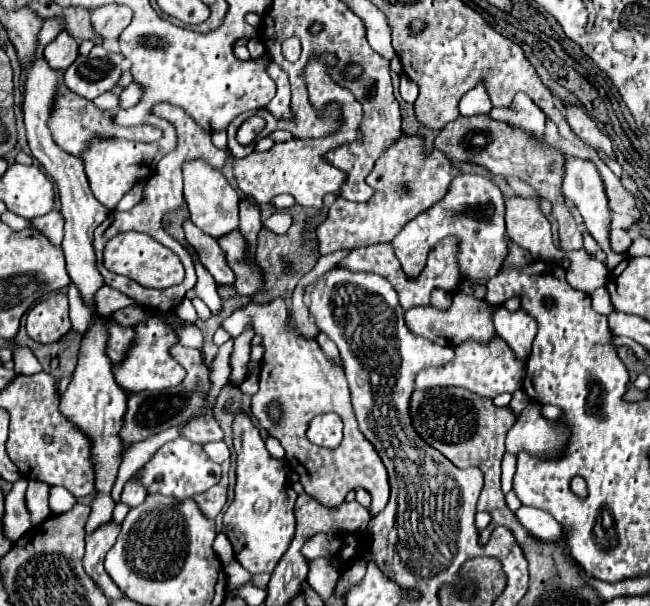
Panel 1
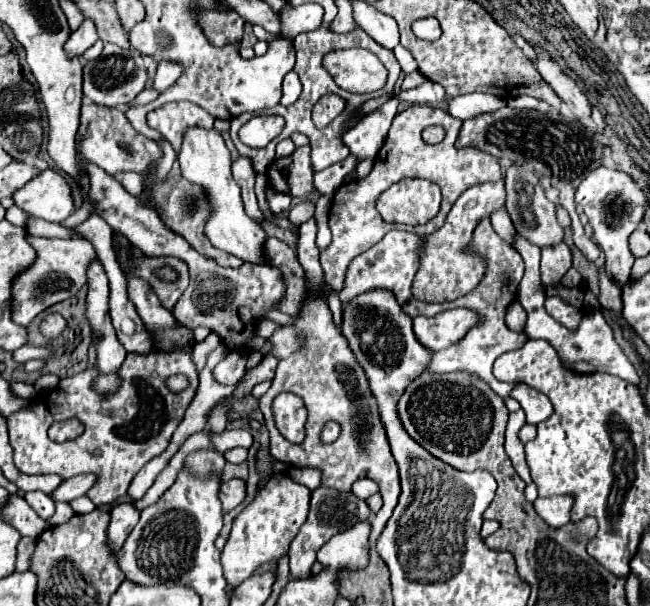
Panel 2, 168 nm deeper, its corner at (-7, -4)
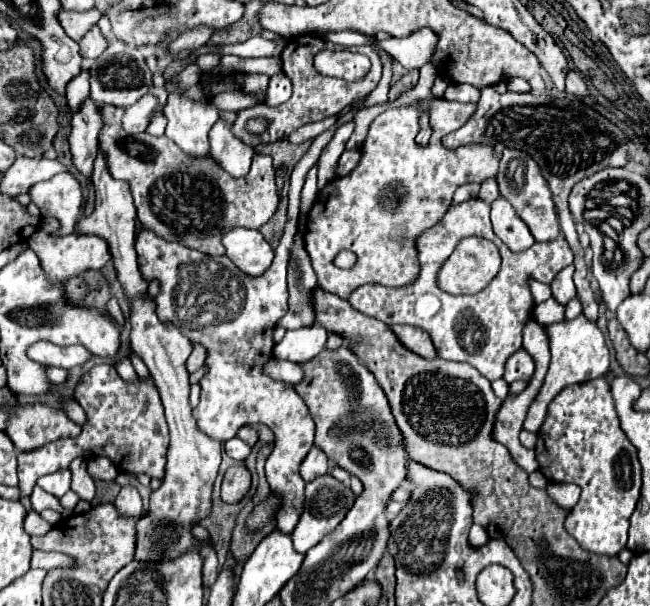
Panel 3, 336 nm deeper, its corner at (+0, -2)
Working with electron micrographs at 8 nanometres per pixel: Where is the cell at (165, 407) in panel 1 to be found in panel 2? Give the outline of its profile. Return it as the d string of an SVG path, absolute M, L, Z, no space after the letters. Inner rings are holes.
M189 344L181 346L181 348L173 348L173 350L151 348L147 354L129 352L119 370L123 384L121 384L119 392L113 396L101 396L91 390L91 380L95 378L95 374L97 372L81 372L81 374L59 380L59 384L53 390L45 390L43 396L41 394L35 396L27 408L13 412L7 418L7 422L9 422L9 440L13 446L13 454L15 454L15 466L21 472L25 472L25 474L59 474L63 480L73 478L77 474L97 474L97 486L93 486L93 490L89 490L87 498L95 506L101 506L101 504L109 504L109 502L125 496L133 476L151 458L159 456L167 448L171 434L183 420L185 410L197 392L199 376L197 376L197 368L193 362L193 346L189 346ZM171 374L185 374L189 378L189 388L179 394L169 392L165 386L165 378ZM59 418L77 418L79 422L85 424L85 432L79 438L63 442L63 444L51 442L47 436L47 430Z

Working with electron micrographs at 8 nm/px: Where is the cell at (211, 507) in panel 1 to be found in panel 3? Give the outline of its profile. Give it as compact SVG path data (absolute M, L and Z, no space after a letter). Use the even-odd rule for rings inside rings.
M244 464L228 468L222 482L222 500L228 504L240 502L250 490L250 482L252 482L252 476Z

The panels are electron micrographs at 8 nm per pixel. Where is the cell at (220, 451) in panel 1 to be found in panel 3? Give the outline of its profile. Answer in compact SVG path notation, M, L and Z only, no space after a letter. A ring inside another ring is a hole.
M232 438L232 440L224 442L224 448L226 448L226 454L228 454L230 458L238 460L238 462L246 460L248 454L252 452L252 446L248 446L248 444L246 444L244 440L240 440L240 438Z

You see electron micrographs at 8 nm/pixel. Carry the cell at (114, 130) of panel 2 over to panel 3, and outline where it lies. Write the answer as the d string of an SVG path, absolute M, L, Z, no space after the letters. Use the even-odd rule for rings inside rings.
M118 106L102 108L104 128L98 140L106 154L110 174L128 182L138 220L146 230L204 254L222 256L224 248L220 240L224 232L232 228L258 230L274 216L280 198L270 156L254 154L250 172L242 178L234 178L226 174L212 156L186 156L182 148L166 136L152 136L148 132L126 134L122 128L122 114L124 108Z

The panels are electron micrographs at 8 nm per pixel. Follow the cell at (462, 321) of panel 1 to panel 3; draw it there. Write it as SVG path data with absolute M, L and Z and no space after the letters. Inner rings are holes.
M394 326L394 334L398 336L400 344L404 344L404 348L408 348L410 352L414 352L414 354L426 358L426 360L436 358L434 344L432 344L430 336L422 328L416 328L416 326Z

